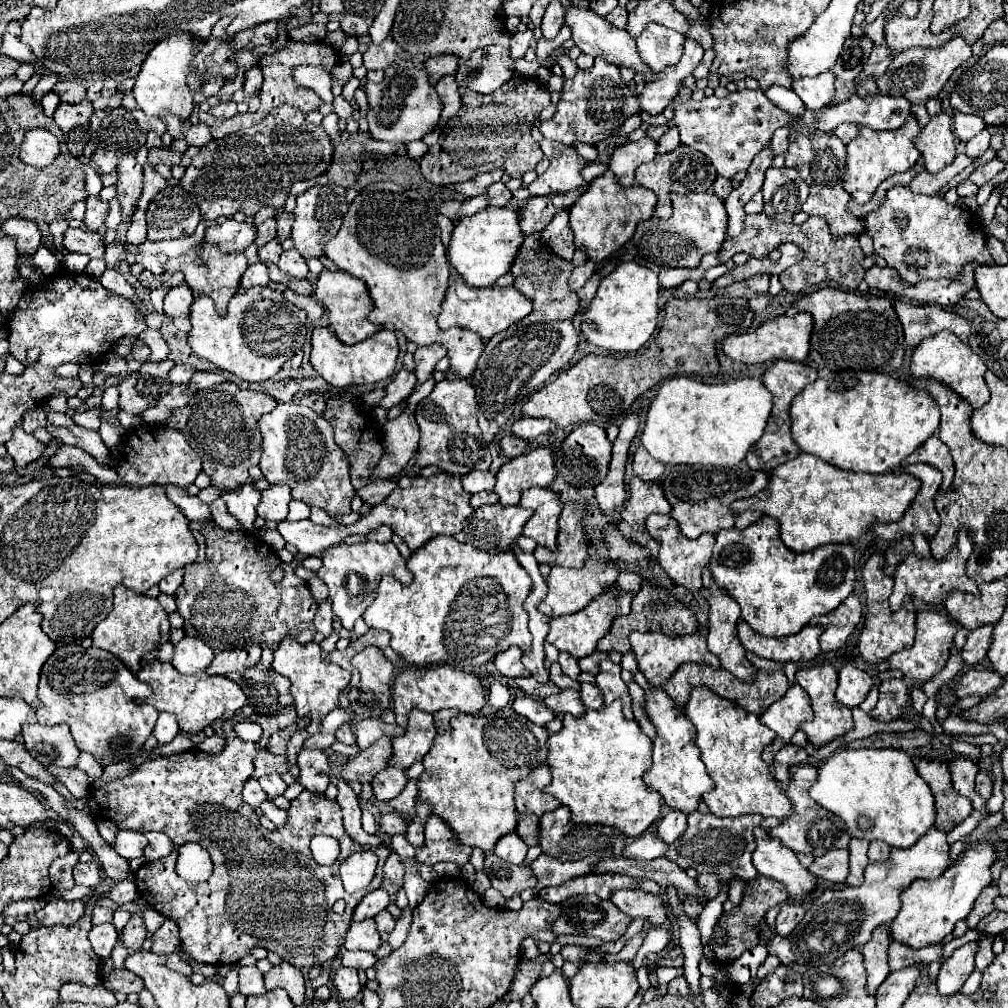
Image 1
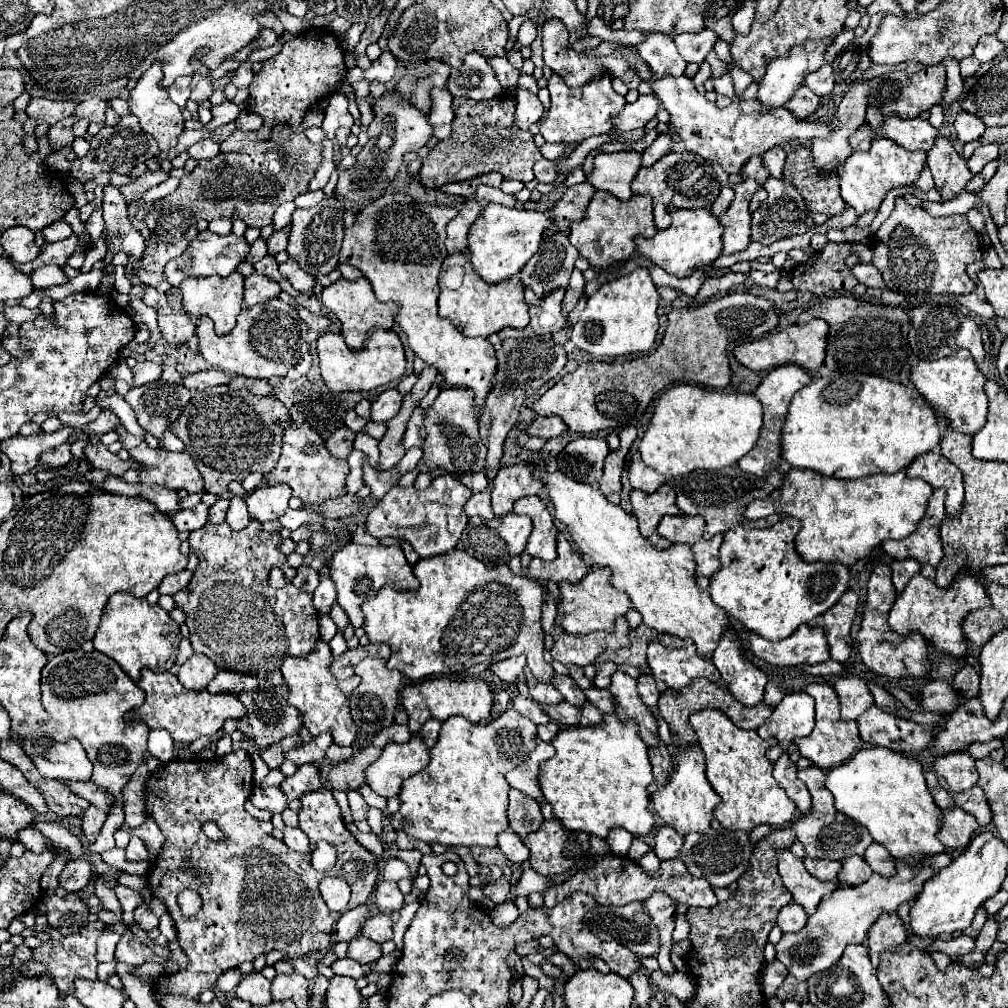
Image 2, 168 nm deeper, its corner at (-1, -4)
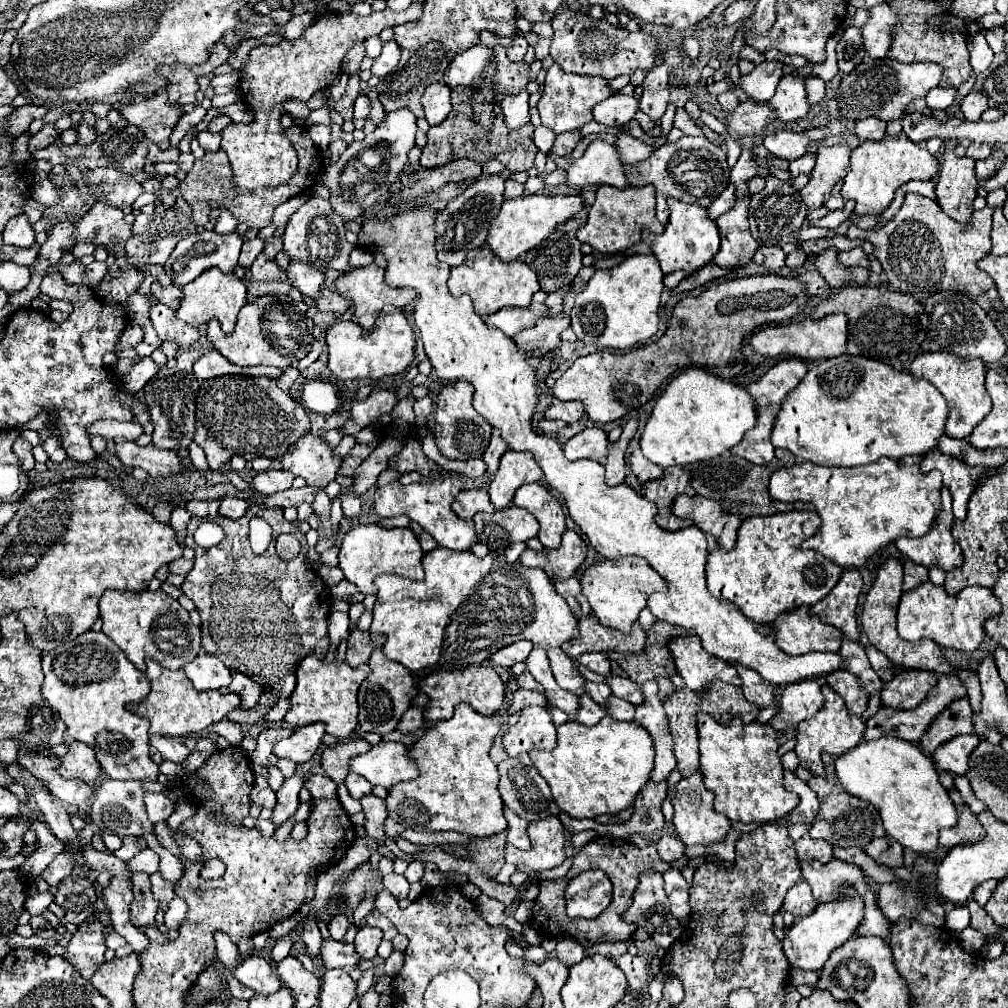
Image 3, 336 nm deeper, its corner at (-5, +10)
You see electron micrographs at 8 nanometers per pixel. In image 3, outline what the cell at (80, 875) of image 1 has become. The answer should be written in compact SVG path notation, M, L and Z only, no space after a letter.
M58 853L54 861L40 873L40 879L44 879L48 885L58 885L66 875L70 875L72 869L74 869L74 861L70 861L66 853Z

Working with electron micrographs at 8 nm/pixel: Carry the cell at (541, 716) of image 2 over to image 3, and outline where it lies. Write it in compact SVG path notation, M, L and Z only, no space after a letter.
M526 669L522 675L518 675L518 679L516 679L516 683L518 683L518 687L524 687L524 689L532 689L532 691L538 691L538 693L542 693L544 689L538 685L538 681L530 675L530 671Z

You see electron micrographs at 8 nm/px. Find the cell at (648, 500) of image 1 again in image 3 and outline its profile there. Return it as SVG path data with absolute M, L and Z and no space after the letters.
M674 467L674 469L666 469L664 475L658 481L650 481L644 485L644 495L646 499L654 501L658 505L658 515L656 521L662 529L668 531L678 531L682 527L692 525L690 519L680 519L676 515L672 515L672 503L680 493L688 493L692 491L690 487L690 471L684 467Z

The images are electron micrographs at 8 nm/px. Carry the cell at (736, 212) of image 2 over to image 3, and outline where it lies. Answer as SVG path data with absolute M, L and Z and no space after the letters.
M738 197L734 209L716 219L722 245L712 261L718 267L742 267L752 261L758 249L748 229L748 201L748 197Z

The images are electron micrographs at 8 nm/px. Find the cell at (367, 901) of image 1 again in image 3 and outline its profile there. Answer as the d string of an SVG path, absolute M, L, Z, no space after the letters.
M340 913L340 915L332 917L332 921L330 921L330 925L328 925L330 937L332 937L334 941L342 941L344 935L346 935L346 931L348 931L348 925L350 925L350 919L348 919L346 913Z

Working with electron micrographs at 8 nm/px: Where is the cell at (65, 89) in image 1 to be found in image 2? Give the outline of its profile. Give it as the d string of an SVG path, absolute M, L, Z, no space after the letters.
M32 97L30 105L26 107L26 115L38 119L40 123L54 125L62 121L64 117L70 117L74 113L76 105L72 101L52 101L44 97Z

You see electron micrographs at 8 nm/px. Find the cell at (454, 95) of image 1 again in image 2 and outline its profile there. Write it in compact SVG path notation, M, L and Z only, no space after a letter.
M434 87L432 91L432 107L430 107L430 123L434 127L434 137L446 139L450 137L450 127L454 121L452 95L446 87Z

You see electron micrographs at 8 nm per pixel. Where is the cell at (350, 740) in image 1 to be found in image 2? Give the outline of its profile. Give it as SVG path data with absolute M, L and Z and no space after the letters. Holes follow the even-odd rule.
M318 641L316 649L310 655L306 655L306 657L292 657L292 655L288 655L284 659L284 663L282 663L282 675L284 675L284 679L286 679L288 687L290 687L288 703L294 705L302 713L304 727L314 737L324 733L324 731L332 731L336 745L350 747L354 743L354 739L356 739L356 725L354 725L354 721L350 717L348 703L350 703L350 695L358 687L360 679L358 679L358 675L352 675L348 679L336 679L330 673L332 659L334 657L330 653L328 643ZM306 681L310 681L310 683L306 683Z

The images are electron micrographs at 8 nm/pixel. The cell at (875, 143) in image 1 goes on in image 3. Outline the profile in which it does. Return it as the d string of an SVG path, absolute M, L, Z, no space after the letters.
M906 137L900 139L882 139L882 141L864 141L858 149L850 155L850 167L844 177L842 197L856 201L854 213L856 215L878 215L882 213L894 199L894 193L900 185L908 183L910 179L930 181L938 173L938 159L926 151L924 145L912 143Z

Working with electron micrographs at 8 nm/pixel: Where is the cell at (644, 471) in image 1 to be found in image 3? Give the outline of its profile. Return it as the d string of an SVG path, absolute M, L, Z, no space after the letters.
M636 447L636 449L632 451L632 455L630 455L630 467L632 467L632 473L636 475L636 479L638 479L640 483L648 483L648 481L660 479L662 473L664 473L658 465L650 463L650 461L642 455L642 451L640 451L638 447Z

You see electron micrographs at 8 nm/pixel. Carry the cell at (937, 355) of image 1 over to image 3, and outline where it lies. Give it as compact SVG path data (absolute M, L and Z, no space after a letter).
M940 351L940 353L922 353L918 355L912 365L910 365L910 373L914 377L926 379L930 381L948 401L950 407L950 415L946 421L946 435L954 437L954 439L966 439L970 435L970 431L990 413L992 409L992 401L990 395L984 387L984 363L978 359L962 359L956 357L948 351Z

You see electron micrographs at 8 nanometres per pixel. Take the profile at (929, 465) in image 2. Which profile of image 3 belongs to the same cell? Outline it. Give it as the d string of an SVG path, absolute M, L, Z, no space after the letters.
M934 449L924 457L920 469L922 469L922 473L928 473L932 469L938 469L942 473L944 487L948 487L948 491L954 499L954 505L952 505L954 517L956 517L956 521L964 521L968 497L976 491L976 485L980 483L980 479L984 475L988 475L990 471L996 471L998 467L974 465L970 469L970 465L966 465L964 461L950 457L950 455L942 455L942 453L938 453L938 449Z

